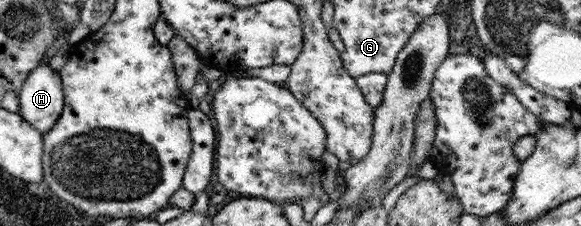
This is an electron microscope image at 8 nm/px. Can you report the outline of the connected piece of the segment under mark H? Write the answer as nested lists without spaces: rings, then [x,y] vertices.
[[[38,64],[17,92],[18,114],[42,135],[60,116],[63,92],[60,76],[48,64]]]

